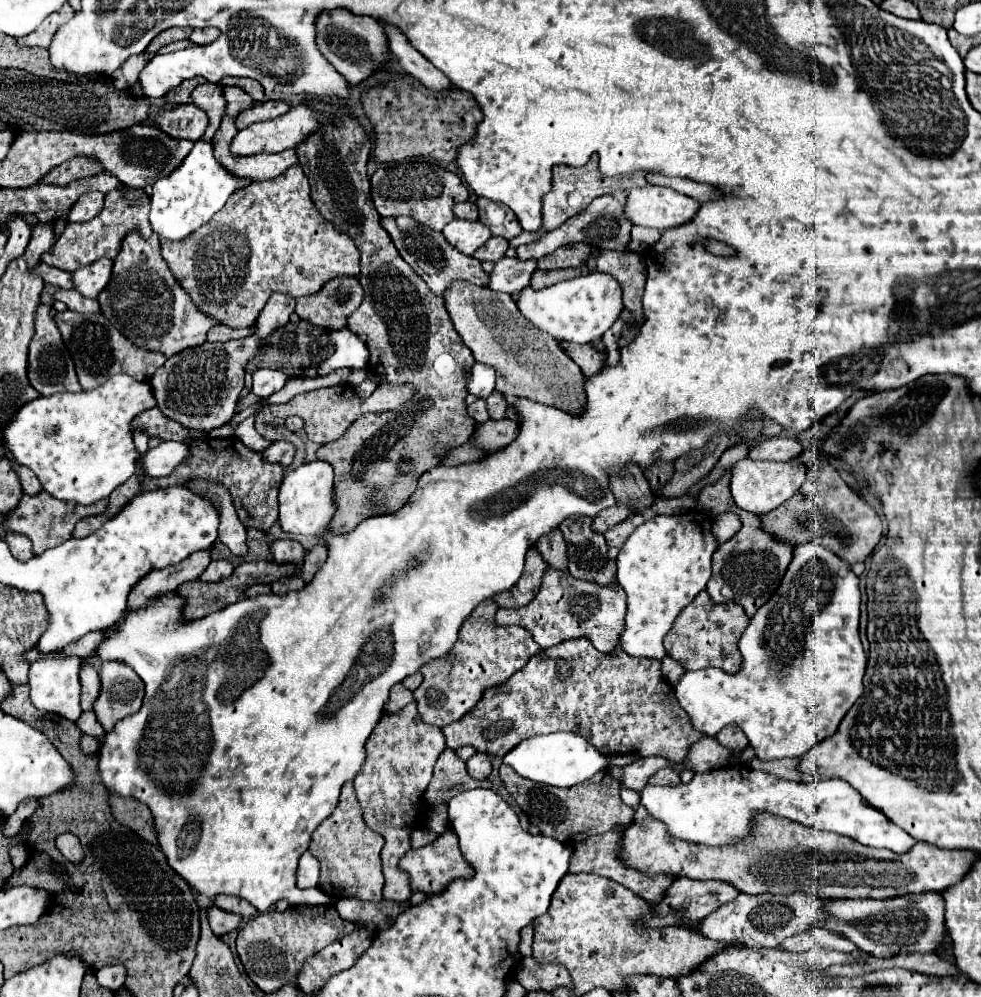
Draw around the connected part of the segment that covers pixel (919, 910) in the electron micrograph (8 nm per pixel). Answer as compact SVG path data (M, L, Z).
M939 893L895 899L837 899L827 903L827 917L819 919L817 929L833 931L857 945L859 951L875 957L893 957L901 953L935 953L945 957L945 907Z

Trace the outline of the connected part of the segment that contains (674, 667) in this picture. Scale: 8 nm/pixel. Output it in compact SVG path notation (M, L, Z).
M665 657L665 659L661 661L661 671L663 671L663 677L665 677L669 683L677 683L679 675L685 673L683 665L681 665L681 663L675 663L671 657Z

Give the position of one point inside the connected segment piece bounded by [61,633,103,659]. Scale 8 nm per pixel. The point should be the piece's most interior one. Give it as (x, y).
(85, 647)

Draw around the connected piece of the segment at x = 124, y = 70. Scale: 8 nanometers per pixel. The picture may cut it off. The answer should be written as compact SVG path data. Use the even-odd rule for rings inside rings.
M141 53L141 55L135 55L135 57L129 57L115 73L113 73L113 81L115 81L115 87L119 89L125 89L125 87L131 87L135 81L137 81L137 75L139 71L145 67L145 63L151 59L153 55L147 55L147 53Z

